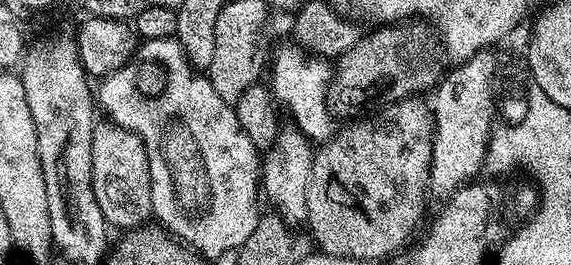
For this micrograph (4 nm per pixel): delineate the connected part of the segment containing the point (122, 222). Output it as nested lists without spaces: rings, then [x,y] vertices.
[[[118,124],[106,125],[96,125],[93,132],[93,196],[97,196],[97,204],[101,204],[108,227],[115,229],[116,226],[119,232],[126,232],[144,225],[152,217],[149,156],[140,134],[124,130]]]

